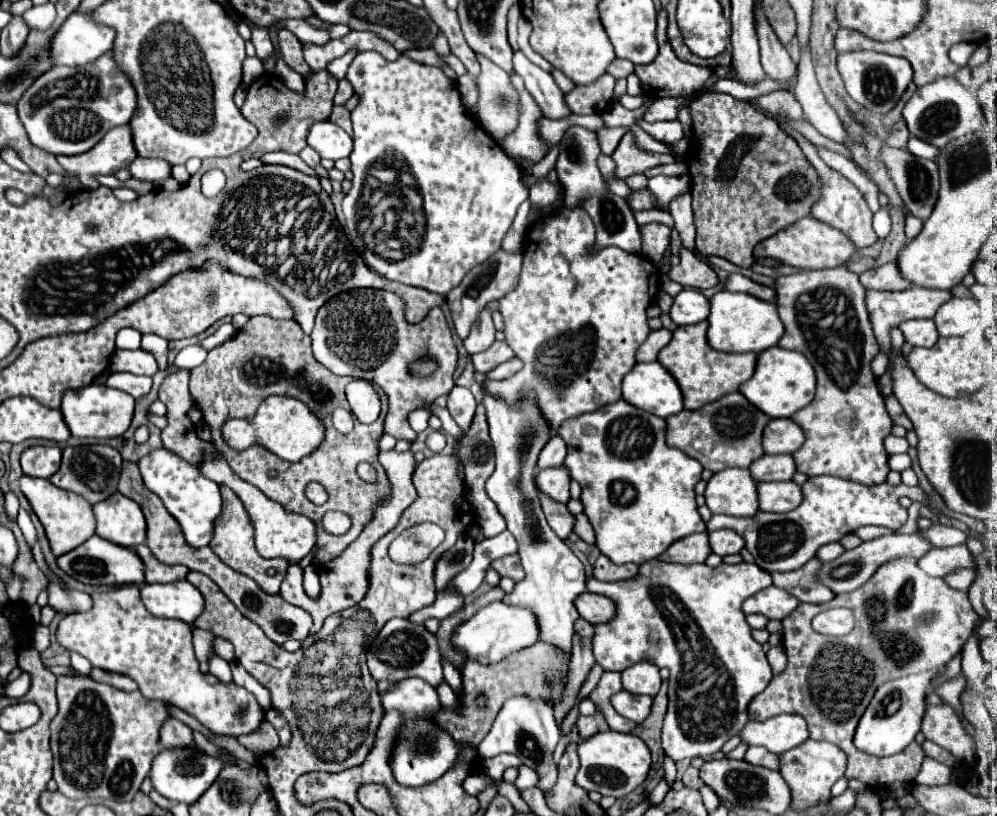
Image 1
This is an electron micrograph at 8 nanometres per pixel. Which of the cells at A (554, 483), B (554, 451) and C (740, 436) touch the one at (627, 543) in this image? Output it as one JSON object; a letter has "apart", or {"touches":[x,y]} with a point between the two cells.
{"A":{"touches":[566,470]},"B":{"touches":[565,445]},"C":{"touches":[680,448]}}

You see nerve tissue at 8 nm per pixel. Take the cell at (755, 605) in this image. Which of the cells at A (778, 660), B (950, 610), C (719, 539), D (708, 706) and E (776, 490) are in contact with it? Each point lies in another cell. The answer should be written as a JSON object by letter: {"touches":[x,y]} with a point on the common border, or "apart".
{"A":"apart","B":{"touches":[791,611]},"C":"apart","D":{"touches":[750,596]},"E":"apart"}

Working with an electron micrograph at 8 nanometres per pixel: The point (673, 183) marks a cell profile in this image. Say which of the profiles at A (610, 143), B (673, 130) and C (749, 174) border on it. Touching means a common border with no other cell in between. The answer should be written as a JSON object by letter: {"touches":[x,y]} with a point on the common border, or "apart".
{"A":"apart","B":"apart","C":{"touches":[690,181]}}

